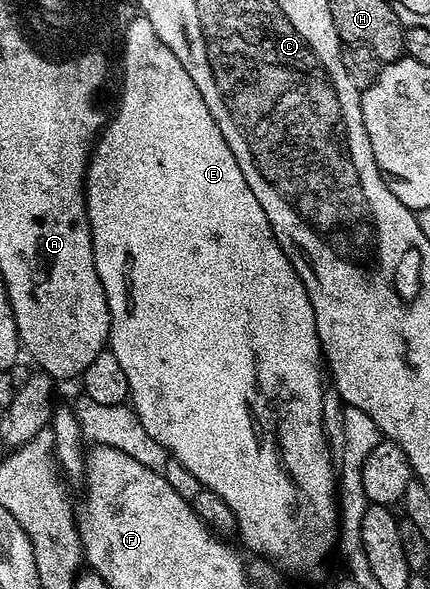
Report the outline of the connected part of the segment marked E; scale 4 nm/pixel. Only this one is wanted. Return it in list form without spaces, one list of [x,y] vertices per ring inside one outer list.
[[[135,16],[130,23],[127,21],[124,26],[120,93],[117,95],[116,109],[113,111],[110,121],[103,125],[92,147],[90,165],[86,168],[86,211],[92,232],[92,252],[96,264],[96,276],[100,276],[100,284],[104,288],[104,296],[108,300],[108,312],[110,313],[108,348],[114,353],[116,360],[120,360],[120,365],[124,367],[124,376],[128,376],[128,388],[130,389],[128,402],[134,413],[138,415],[138,425],[144,432],[148,432],[148,436],[152,436],[152,440],[156,440],[156,444],[163,446],[172,455],[173,461],[184,464],[184,468],[188,468],[188,472],[192,472],[192,476],[196,476],[196,480],[200,480],[203,488],[216,492],[216,496],[220,496],[220,500],[224,500],[224,504],[228,504],[228,508],[232,508],[236,534],[242,537],[242,542],[248,549],[258,553],[255,555],[277,564],[283,571],[310,570],[313,566],[320,565],[322,558],[329,556],[334,542],[336,546],[336,539],[340,534],[338,527],[340,506],[336,501],[336,471],[334,463],[330,460],[330,448],[326,445],[326,433],[322,427],[324,359],[322,345],[316,332],[316,316],[312,312],[312,304],[308,300],[308,292],[302,283],[301,274],[296,272],[296,268],[290,263],[288,256],[284,256],[284,252],[272,232],[272,224],[268,224],[268,216],[264,216],[264,208],[260,208],[260,200],[256,200],[256,196],[252,196],[252,188],[248,188],[248,180],[244,180],[244,172],[240,172],[240,164],[236,164],[236,156],[232,156],[232,148],[228,144],[228,140],[224,140],[224,132],[220,132],[216,120],[212,120],[212,112],[208,112],[208,104],[204,104],[204,96],[200,96],[196,84],[192,84],[192,76],[188,76],[188,72],[184,72],[184,64],[180,64],[180,60],[176,60],[176,56],[172,56],[172,48],[168,48],[168,44],[164,44],[164,40],[160,40],[160,36],[156,36],[156,28],[152,28],[148,18]]]

